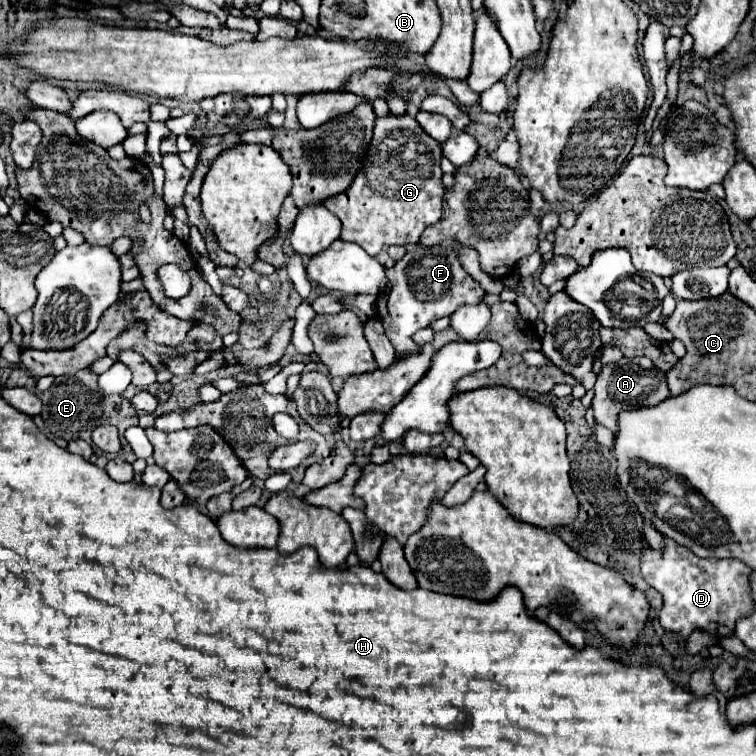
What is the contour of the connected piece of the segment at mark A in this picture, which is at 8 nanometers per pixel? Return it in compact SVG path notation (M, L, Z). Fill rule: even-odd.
M623 357L619 363L609 363L603 365L599 375L597 375L597 383L595 383L595 397L593 397L593 411L595 411L595 419L605 425L607 429L611 429L613 433L617 431L615 423L617 423L617 413L621 409L635 409L635 407L649 407L649 405L657 405L661 403L665 397L669 397L669 389L667 389L667 381L665 381L665 373L661 373L661 369L657 369L653 365L653 361L649 361L647 357L641 359L627 359Z

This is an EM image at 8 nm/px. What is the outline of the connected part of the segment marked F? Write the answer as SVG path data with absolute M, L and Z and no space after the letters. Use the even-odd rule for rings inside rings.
M419 245L415 251L405 253L391 269L387 269L387 277L391 279L389 289L377 297L375 307L385 335L397 351L397 359L403 359L407 353L421 353L421 345L413 341L415 331L431 325L439 317L451 315L457 305L463 305L465 301L477 301L477 297L485 293L461 265L455 247ZM413 279L417 281L413 283Z

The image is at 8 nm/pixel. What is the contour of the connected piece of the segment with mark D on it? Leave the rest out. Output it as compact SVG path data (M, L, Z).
M665 539L663 553L651 549L643 553L641 573L663 595L661 627L679 639L687 639L695 629L705 629L711 635L733 635L735 621L755 609L749 589L751 569L739 559L701 559L689 553L689 549L681 549Z

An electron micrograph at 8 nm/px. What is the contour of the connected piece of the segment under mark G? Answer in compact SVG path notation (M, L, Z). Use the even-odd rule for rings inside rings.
M409 115L403 117L385 117L375 121L375 135L369 145L369 155L365 155L363 169L357 173L353 185L341 193L341 197L331 197L325 201L325 207L337 215L343 223L341 239L357 243L369 255L379 255L383 245L405 245L419 243L419 237L427 225L433 225L443 215L443 193L441 183L441 145L433 141L423 129L417 127L417 121Z

